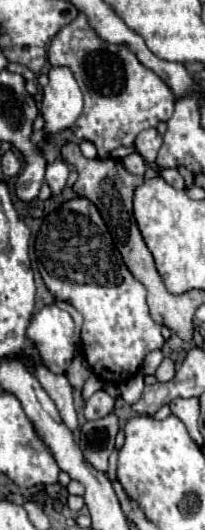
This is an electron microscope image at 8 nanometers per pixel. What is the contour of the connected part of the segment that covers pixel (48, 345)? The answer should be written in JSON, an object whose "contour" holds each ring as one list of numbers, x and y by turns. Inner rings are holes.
{"contour":[[45,305,33,315,25,337,39,349,39,357,51,373,63,375,71,365,75,353,73,329,71,315,57,305]]}

